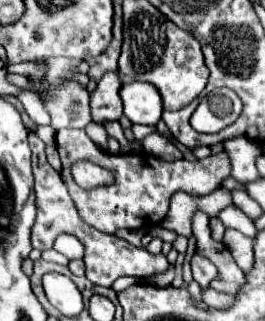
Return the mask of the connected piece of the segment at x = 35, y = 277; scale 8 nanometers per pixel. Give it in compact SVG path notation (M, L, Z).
M36 260L34 262L34 274L32 274L32 290L36 296L44 294L42 290L42 284L40 284L40 278L46 274L46 272L60 272L60 274L68 274L68 268L66 266L60 266L60 264L54 264L54 262L46 262L46 260Z

